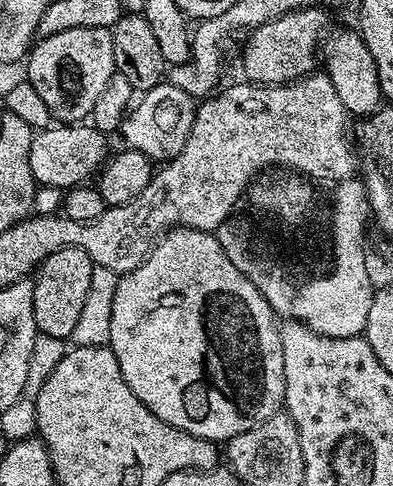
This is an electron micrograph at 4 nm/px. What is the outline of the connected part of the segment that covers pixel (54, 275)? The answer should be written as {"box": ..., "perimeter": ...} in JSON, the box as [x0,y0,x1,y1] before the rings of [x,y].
{"box":[32,247,93,338],"perimeter":[[[63,247],[41,261],[32,278],[35,327],[38,334],[72,338],[75,323],[79,323],[79,315],[83,311],[83,299],[87,299],[87,290],[91,287],[93,266],[91,255],[79,247]]]}

